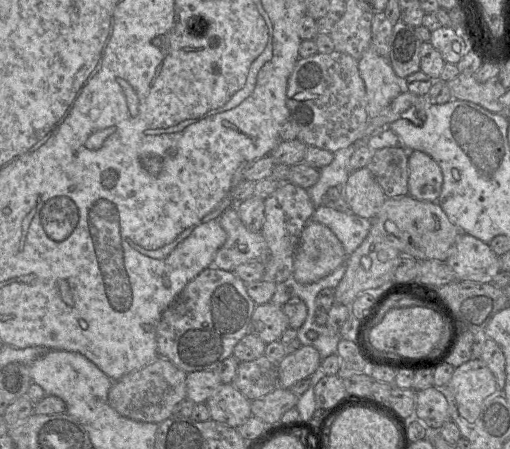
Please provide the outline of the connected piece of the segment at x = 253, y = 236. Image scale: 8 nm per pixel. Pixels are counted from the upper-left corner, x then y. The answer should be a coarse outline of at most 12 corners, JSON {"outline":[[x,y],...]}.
{"outline":[[236,208],[219,223],[226,240],[210,267],[232,272],[268,258],[261,232],[247,229]]}

